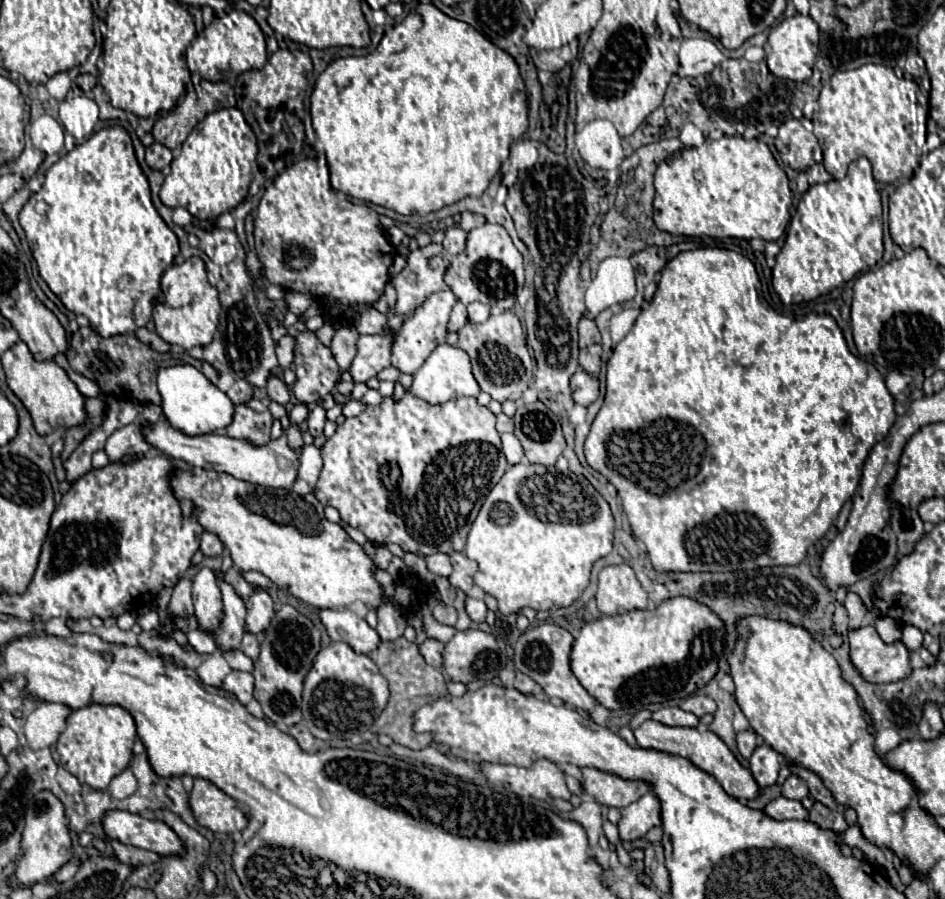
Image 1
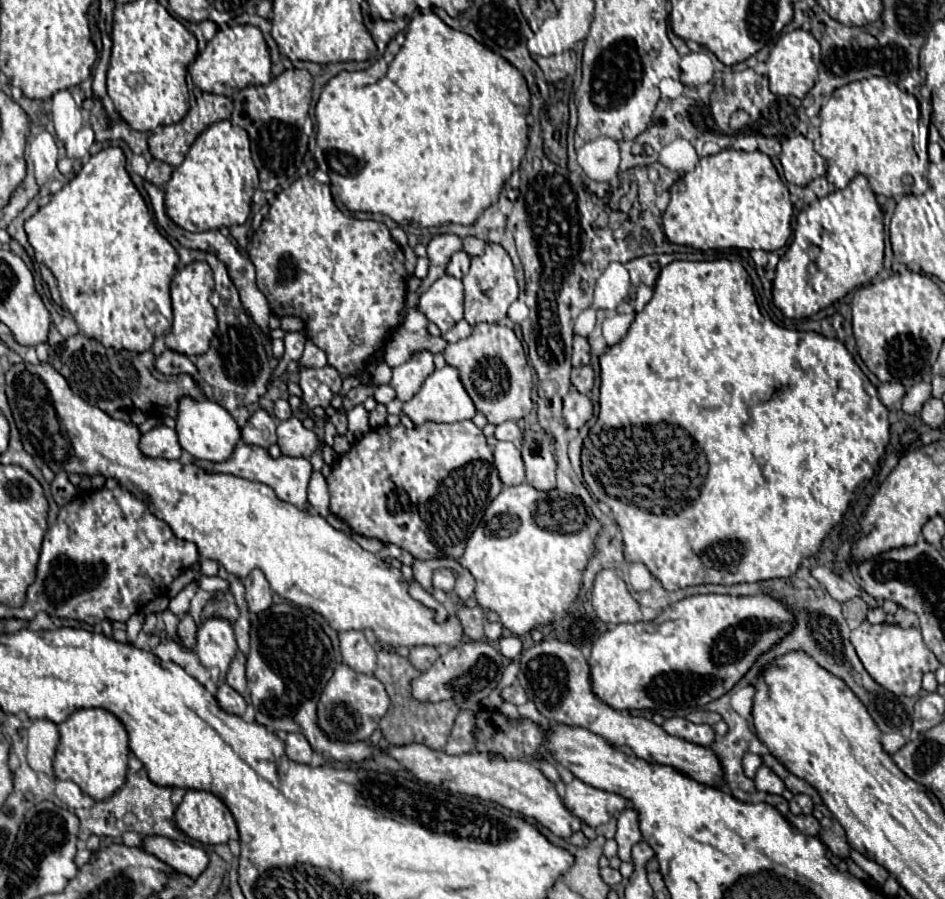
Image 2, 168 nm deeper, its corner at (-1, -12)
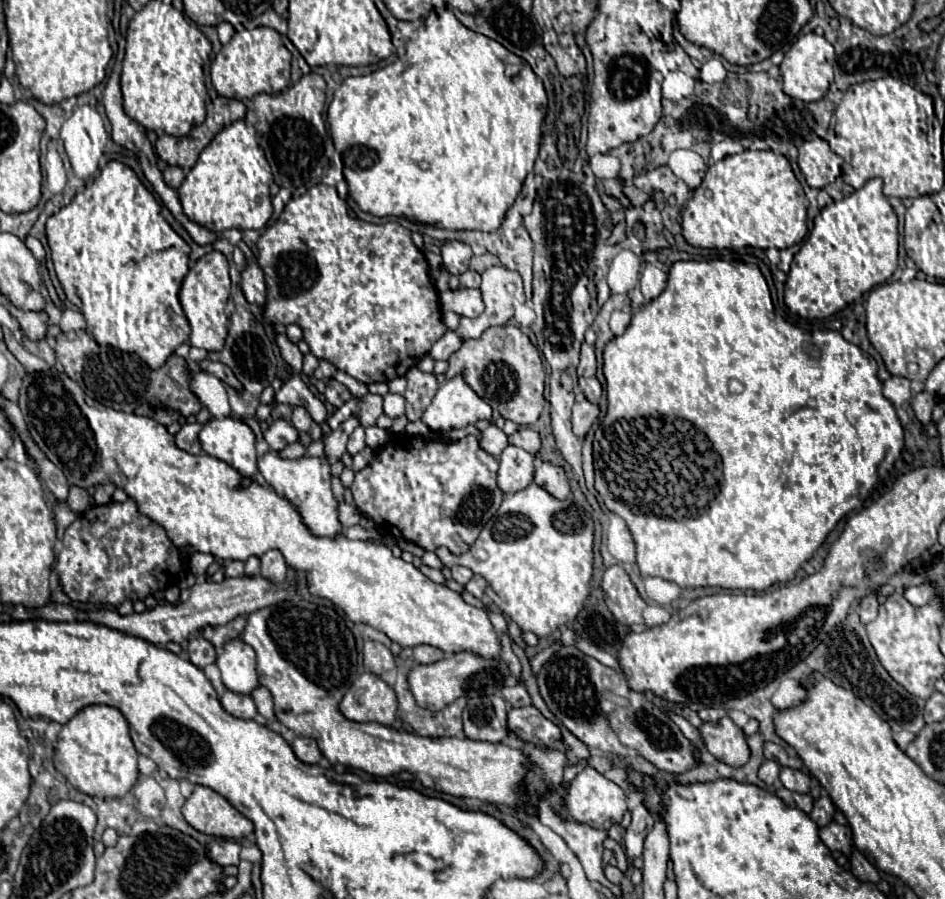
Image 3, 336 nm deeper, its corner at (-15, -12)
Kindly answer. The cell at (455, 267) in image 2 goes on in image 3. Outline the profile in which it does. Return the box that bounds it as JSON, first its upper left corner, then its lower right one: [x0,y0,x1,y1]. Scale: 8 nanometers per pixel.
[459,271,481,289]

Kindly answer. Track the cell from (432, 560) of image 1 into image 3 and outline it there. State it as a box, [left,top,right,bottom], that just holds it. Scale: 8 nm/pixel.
[451,565,473,585]

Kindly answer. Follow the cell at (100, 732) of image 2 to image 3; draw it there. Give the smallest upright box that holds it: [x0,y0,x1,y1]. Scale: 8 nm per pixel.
[53,705,139,799]

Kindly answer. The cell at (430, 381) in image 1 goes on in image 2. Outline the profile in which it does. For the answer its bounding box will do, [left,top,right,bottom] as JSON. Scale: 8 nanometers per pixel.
[403,365,475,423]

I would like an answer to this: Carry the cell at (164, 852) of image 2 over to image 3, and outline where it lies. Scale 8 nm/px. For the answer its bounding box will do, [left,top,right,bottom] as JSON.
[209,839,241,867]

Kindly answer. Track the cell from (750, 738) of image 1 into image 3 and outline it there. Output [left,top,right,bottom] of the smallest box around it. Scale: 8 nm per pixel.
[759,761,779,785]

